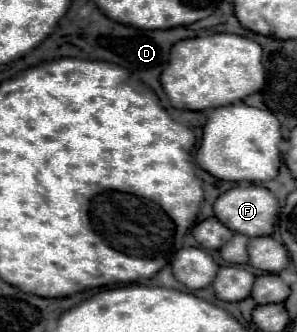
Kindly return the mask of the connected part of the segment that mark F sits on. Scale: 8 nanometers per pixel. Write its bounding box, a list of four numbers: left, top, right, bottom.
[213,186,279,238]

